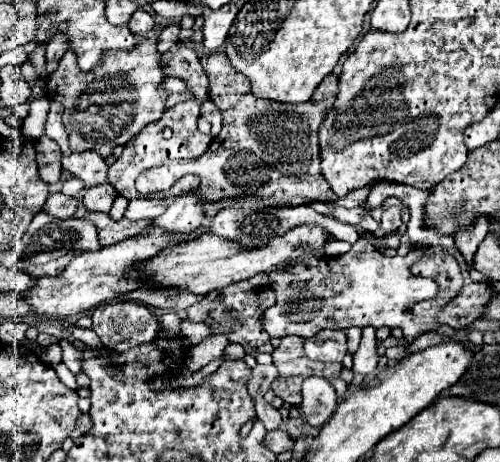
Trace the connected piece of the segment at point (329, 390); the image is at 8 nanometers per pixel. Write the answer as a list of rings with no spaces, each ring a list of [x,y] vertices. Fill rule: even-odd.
[[[309,377],[303,381],[301,413],[313,427],[321,427],[329,421],[333,409],[337,409],[337,393],[323,377]]]

